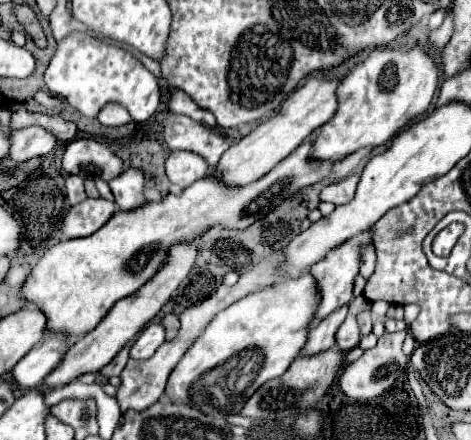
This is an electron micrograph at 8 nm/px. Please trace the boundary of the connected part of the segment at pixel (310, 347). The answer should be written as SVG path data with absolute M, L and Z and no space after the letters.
M347 306L335 310L325 320L321 320L313 330L309 330L307 342L301 348L299 356L313 356L317 352L331 350L335 346L335 332L337 332L339 324L345 320L345 314L347 314Z

